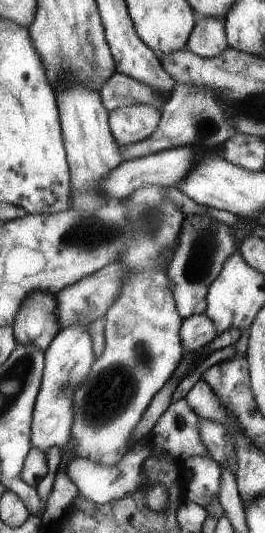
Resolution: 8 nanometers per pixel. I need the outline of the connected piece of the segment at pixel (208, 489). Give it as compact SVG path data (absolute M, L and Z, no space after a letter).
M191 456L181 461L181 465L192 473L191 479L185 484L185 499L201 508L204 508L211 499L218 499L220 470L216 461L211 459L210 456Z

